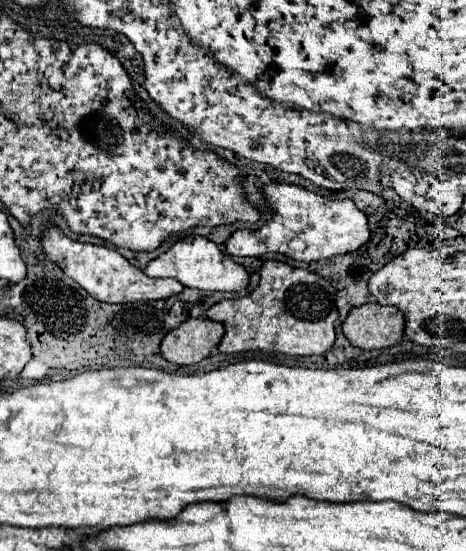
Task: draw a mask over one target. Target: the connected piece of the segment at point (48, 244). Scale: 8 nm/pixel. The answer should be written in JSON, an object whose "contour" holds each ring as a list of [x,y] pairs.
{"contour":[[[46,224],[40,236],[40,248],[44,256],[58,266],[66,276],[76,280],[90,296],[102,302],[112,304],[126,304],[126,302],[140,302],[140,300],[158,300],[180,294],[184,286],[174,278],[150,278],[140,268],[132,266],[122,254],[112,248],[84,244],[78,240],[68,238],[56,224]]]}

